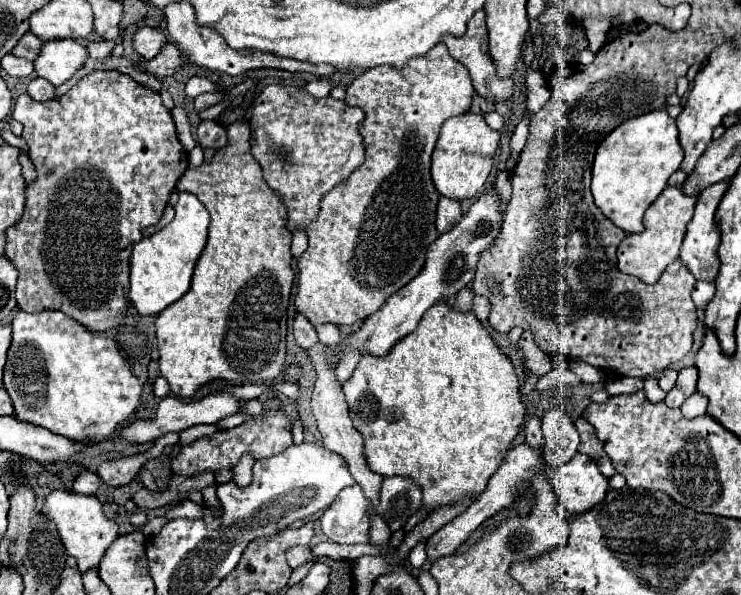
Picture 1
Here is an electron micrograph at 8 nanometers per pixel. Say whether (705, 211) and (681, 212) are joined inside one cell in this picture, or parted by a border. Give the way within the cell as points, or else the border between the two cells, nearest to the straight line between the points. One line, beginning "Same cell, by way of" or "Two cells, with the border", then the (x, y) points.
Two cells, with the border (687, 241), (687, 239), (685, 238), (686, 231), (688, 224), (691, 221), (691, 218), (693, 218), (694, 216), (698, 196)

